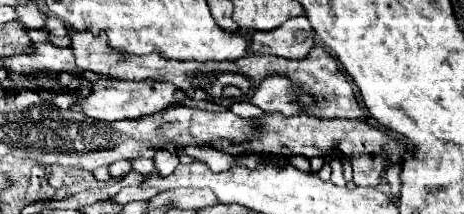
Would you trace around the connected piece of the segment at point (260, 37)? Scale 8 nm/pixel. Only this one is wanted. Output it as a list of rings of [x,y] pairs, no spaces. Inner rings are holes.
[[[297,18],[287,20],[273,32],[255,32],[249,36],[249,54],[273,54],[289,60],[301,60],[313,48],[313,32],[297,30]]]

